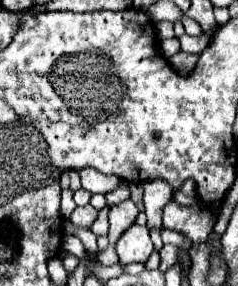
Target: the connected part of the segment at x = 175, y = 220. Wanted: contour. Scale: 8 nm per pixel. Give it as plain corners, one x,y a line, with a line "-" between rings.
170,201
164,209
162,227
182,231
190,235
192,243
200,243
206,239
206,235
210,235
214,227
214,215
202,203
196,203
196,207
182,207
176,201

